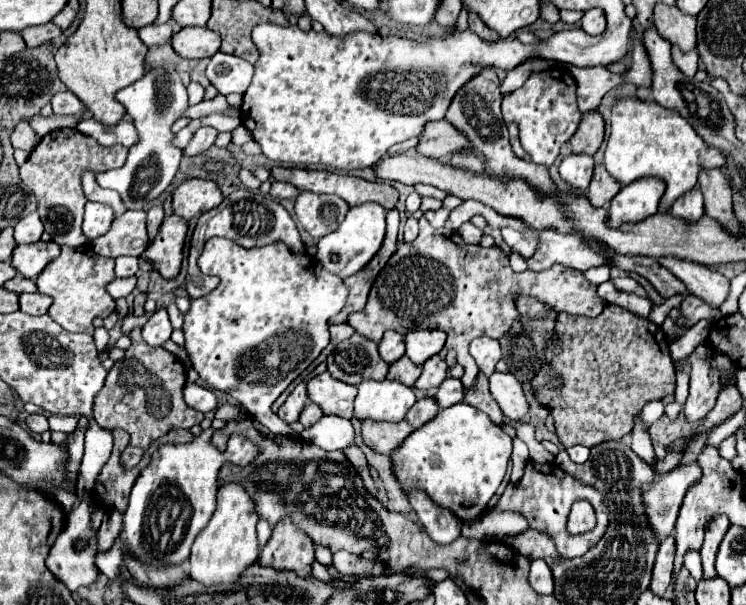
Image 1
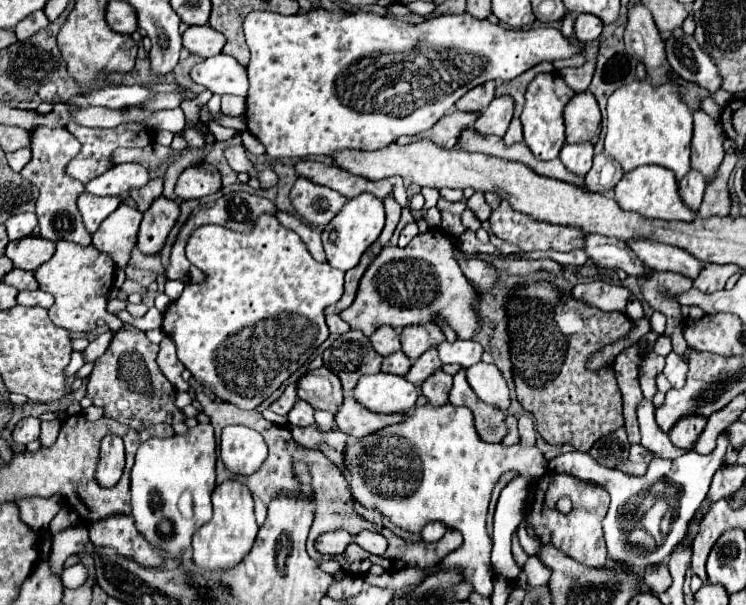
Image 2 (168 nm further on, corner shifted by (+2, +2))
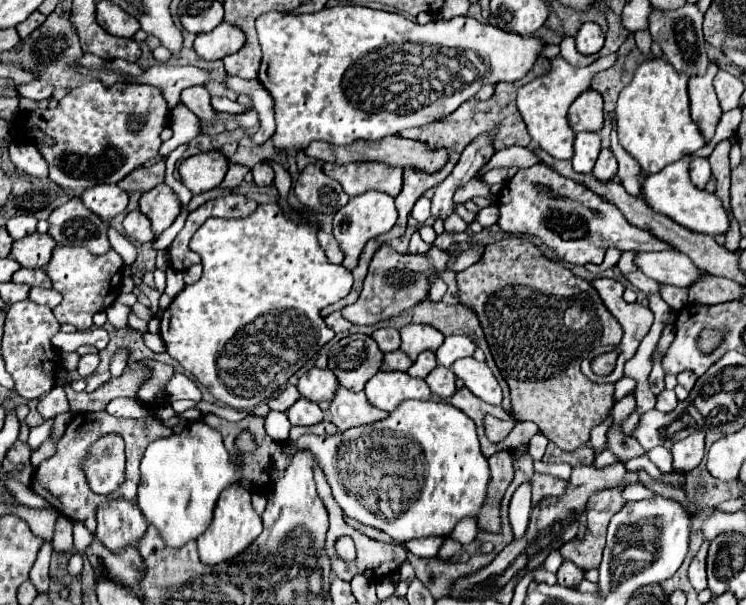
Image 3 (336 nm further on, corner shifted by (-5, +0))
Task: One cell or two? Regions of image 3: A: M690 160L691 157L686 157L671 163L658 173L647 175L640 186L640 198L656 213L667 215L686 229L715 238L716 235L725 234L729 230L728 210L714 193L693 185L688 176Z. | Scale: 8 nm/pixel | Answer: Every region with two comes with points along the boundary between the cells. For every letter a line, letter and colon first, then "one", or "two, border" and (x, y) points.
A: one

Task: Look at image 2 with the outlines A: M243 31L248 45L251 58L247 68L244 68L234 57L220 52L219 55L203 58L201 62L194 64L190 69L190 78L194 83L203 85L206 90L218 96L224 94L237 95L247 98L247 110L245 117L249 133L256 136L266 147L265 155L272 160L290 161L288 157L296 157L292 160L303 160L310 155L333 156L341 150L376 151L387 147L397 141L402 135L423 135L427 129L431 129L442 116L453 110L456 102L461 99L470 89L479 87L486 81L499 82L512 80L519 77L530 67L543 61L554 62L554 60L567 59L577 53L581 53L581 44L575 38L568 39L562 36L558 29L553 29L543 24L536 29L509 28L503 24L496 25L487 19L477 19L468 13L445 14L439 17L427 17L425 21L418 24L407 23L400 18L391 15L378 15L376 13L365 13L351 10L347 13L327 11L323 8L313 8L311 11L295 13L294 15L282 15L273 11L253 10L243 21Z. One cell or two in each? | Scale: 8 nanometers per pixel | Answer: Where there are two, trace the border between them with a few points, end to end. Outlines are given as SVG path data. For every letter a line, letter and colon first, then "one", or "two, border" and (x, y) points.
A: two, border (247, 68), (248, 83), (247, 97)

